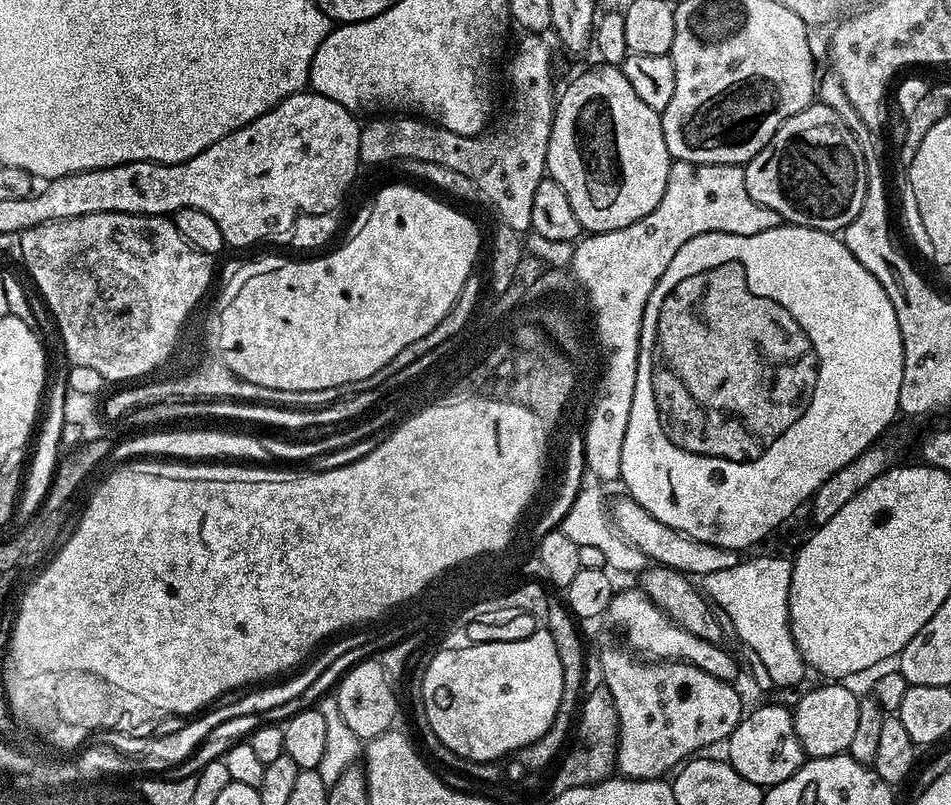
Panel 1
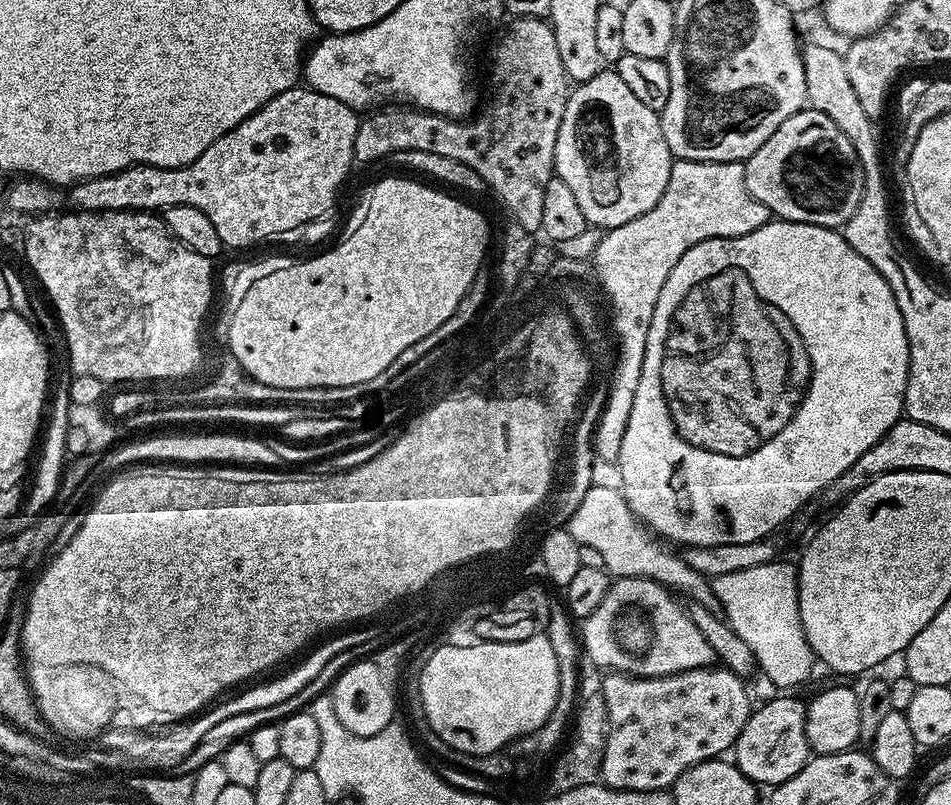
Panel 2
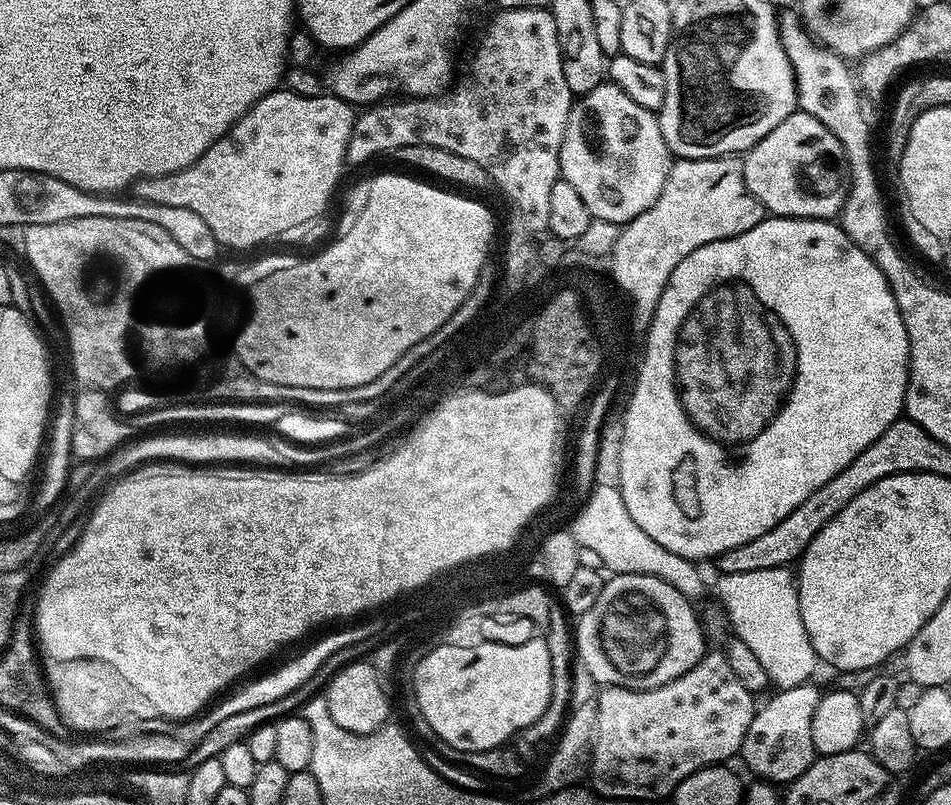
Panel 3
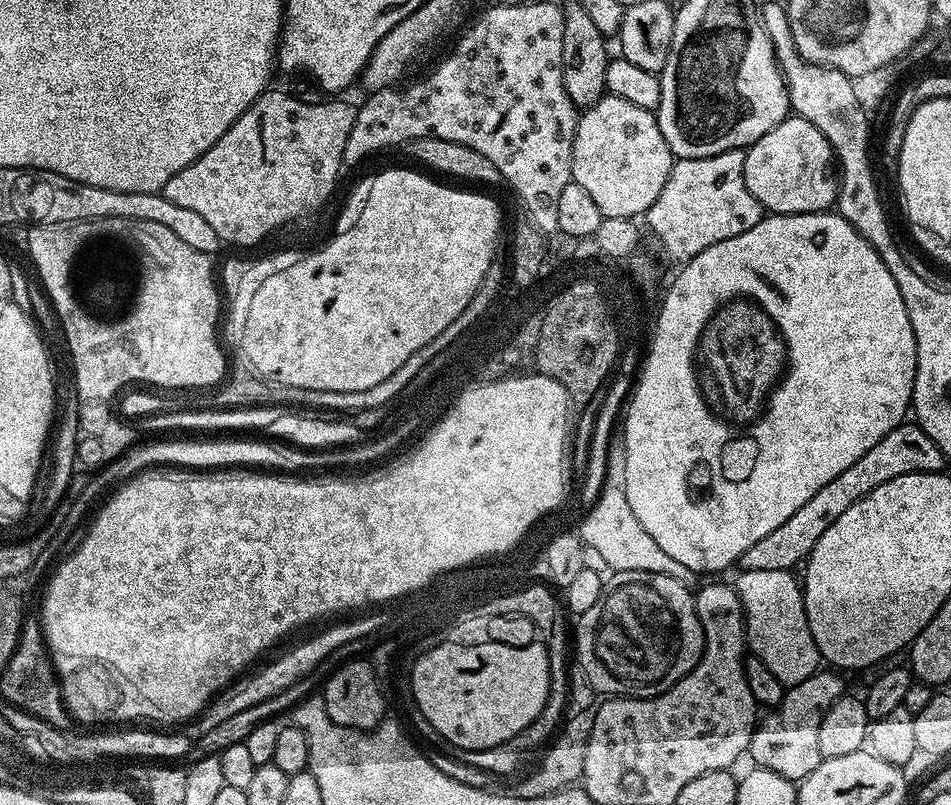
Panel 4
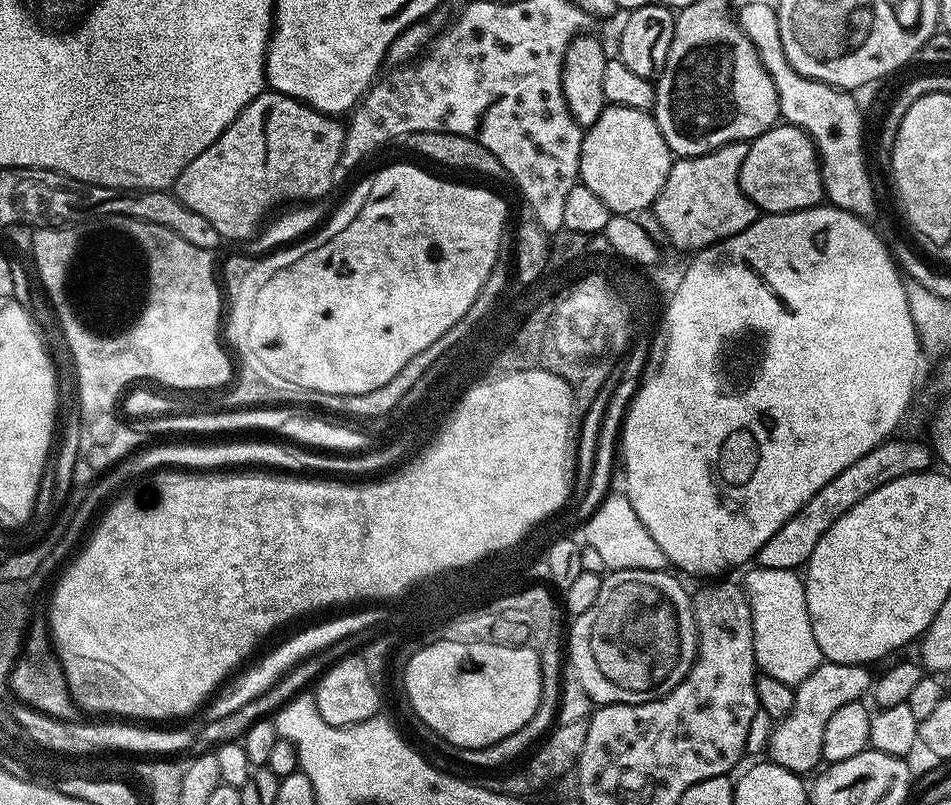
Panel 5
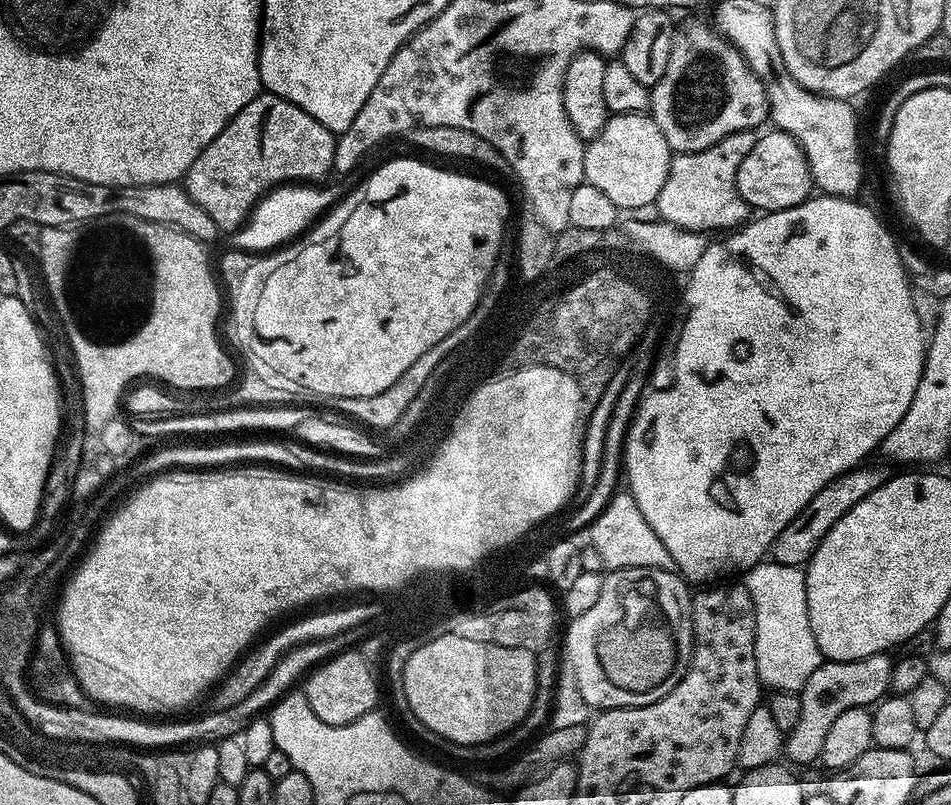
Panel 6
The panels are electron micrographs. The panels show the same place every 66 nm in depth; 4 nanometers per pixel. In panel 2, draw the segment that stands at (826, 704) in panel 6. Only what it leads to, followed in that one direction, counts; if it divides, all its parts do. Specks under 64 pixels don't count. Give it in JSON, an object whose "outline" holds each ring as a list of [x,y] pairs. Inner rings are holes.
{"outline":[[[776,694],[773,700],[757,707],[749,715],[742,734],[738,734],[734,745],[734,763],[748,780],[757,786],[775,786],[794,778],[798,770],[810,759],[806,738],[806,704],[795,700],[792,694]]]}

